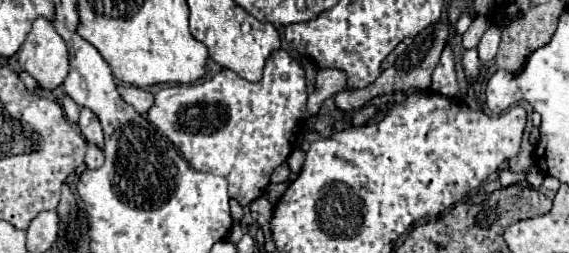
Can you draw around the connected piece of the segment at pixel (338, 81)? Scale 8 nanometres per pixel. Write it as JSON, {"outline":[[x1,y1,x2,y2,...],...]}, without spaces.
{"outline":[[321,69,317,75,317,85,313,95,309,95,307,101,307,113,315,115,317,109,321,107,321,103,329,97,333,97,335,93,343,91,347,85,347,75,339,69]]}

